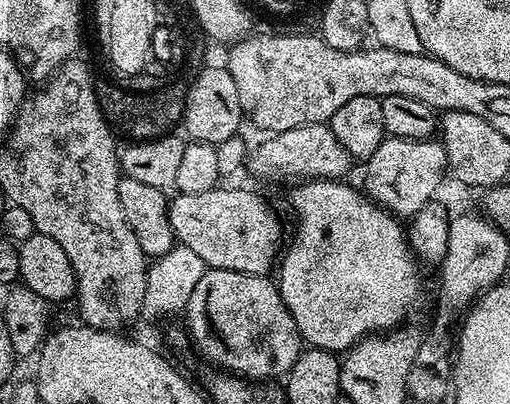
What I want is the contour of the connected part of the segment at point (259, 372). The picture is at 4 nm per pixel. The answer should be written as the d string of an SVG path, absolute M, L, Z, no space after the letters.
M207 268L200 282L196 282L192 298L188 298L185 316L184 328L195 350L204 359L219 364L219 369L251 382L285 377L304 350L296 322L269 275Z

